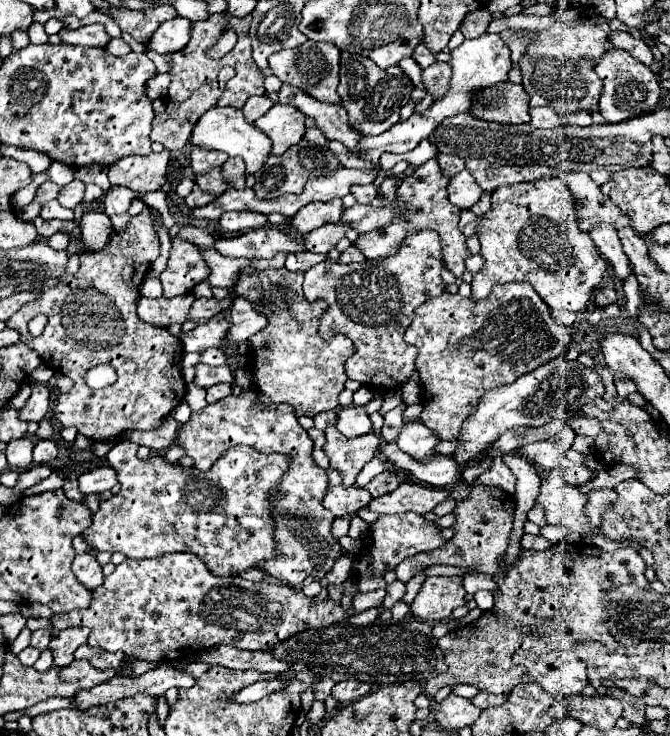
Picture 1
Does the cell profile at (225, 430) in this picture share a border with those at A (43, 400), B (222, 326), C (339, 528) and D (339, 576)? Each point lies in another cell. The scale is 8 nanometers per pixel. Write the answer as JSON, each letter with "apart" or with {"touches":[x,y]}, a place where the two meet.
{"A":"apart","B":"apart","C":{"touches":[330,531]},"D":{"touches":[333,564]}}

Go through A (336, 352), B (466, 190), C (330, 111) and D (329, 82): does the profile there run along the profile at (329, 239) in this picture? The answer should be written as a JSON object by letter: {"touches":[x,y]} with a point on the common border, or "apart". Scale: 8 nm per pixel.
{"A":"apart","B":"apart","C":"apart","D":"apart"}

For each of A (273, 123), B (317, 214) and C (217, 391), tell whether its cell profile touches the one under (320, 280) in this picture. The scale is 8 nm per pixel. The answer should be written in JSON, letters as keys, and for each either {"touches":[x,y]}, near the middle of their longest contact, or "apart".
{"A":"apart","B":"apart","C":"apart"}

